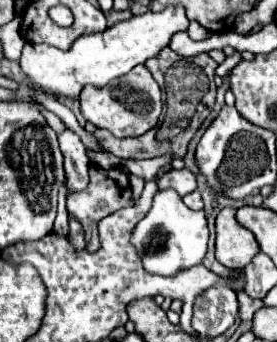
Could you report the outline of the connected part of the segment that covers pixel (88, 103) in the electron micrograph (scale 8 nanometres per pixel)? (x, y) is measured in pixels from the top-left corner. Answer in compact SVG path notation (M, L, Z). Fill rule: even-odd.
M135 66L129 74L117 78L115 82L109 82L103 88L85 86L79 100L85 120L93 122L97 128L107 128L117 138L141 136L147 130L155 128L161 116L161 88L145 66Z

